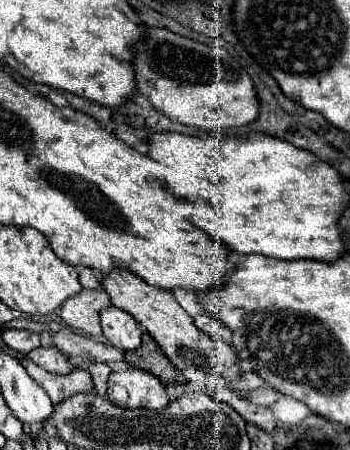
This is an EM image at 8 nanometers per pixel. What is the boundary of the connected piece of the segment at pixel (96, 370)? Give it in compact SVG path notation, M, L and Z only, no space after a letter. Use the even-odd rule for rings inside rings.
M88 360L88 370L91 374L95 391L97 395L104 397L107 394L107 382L110 373L113 371L112 366L102 362L93 362Z

